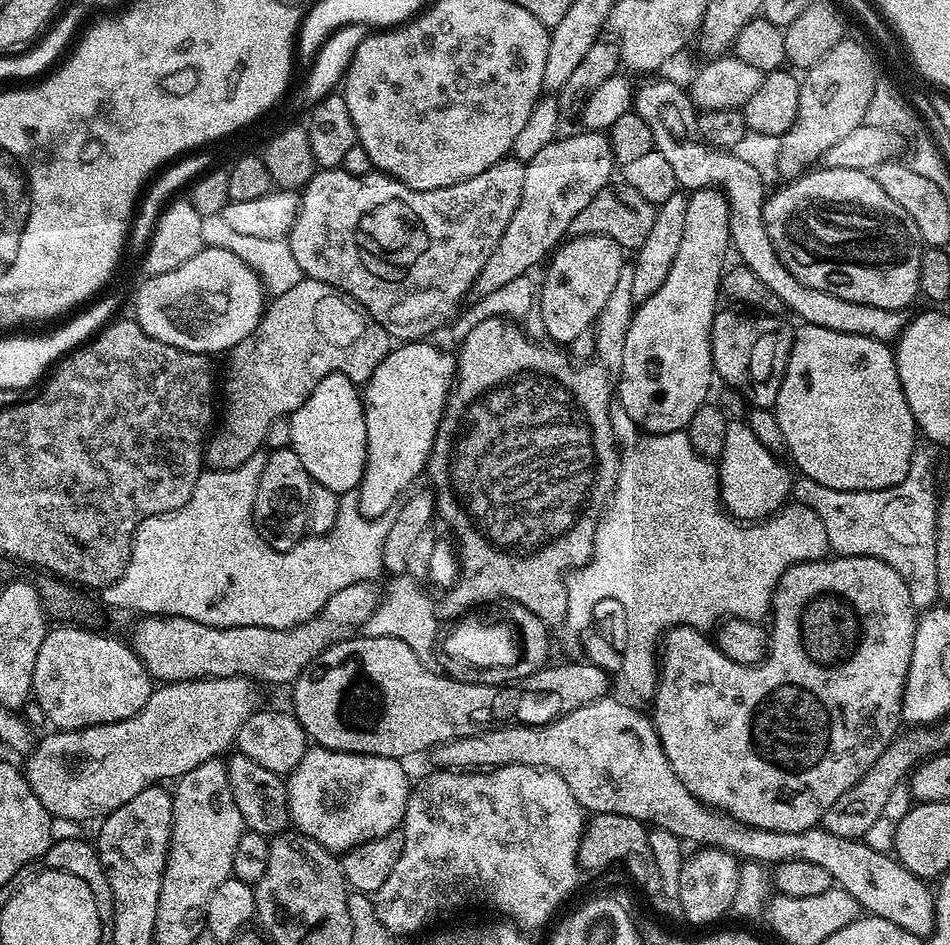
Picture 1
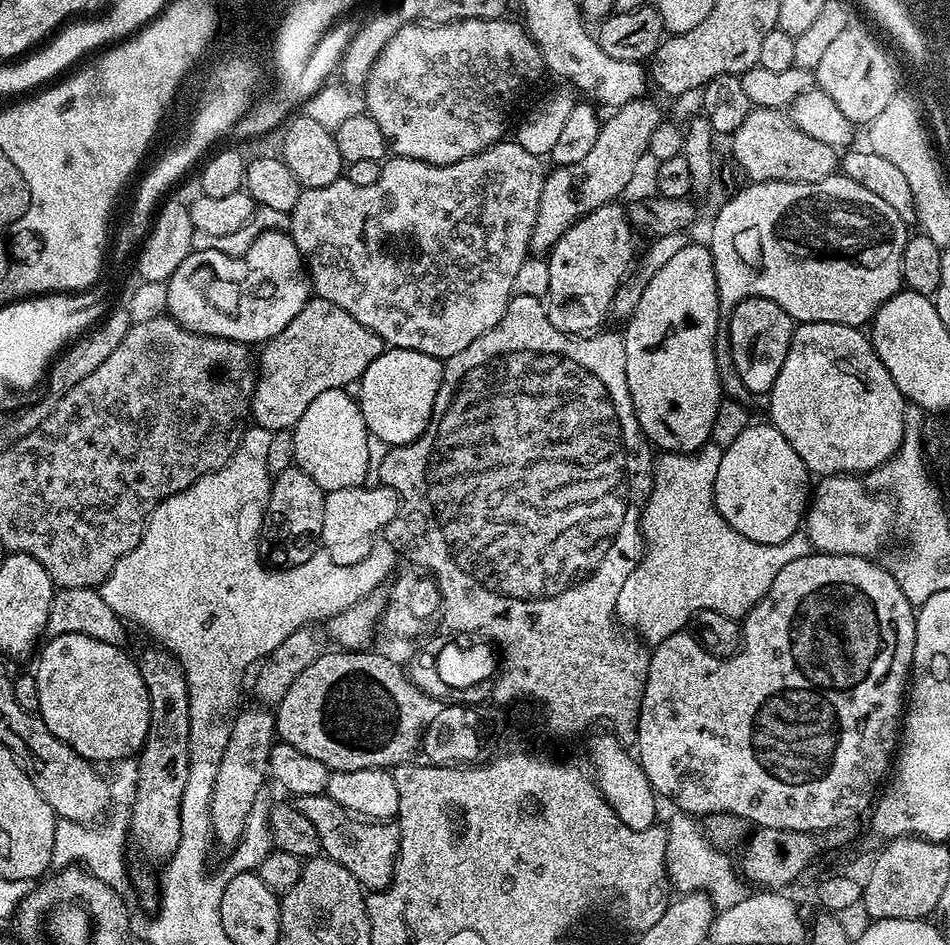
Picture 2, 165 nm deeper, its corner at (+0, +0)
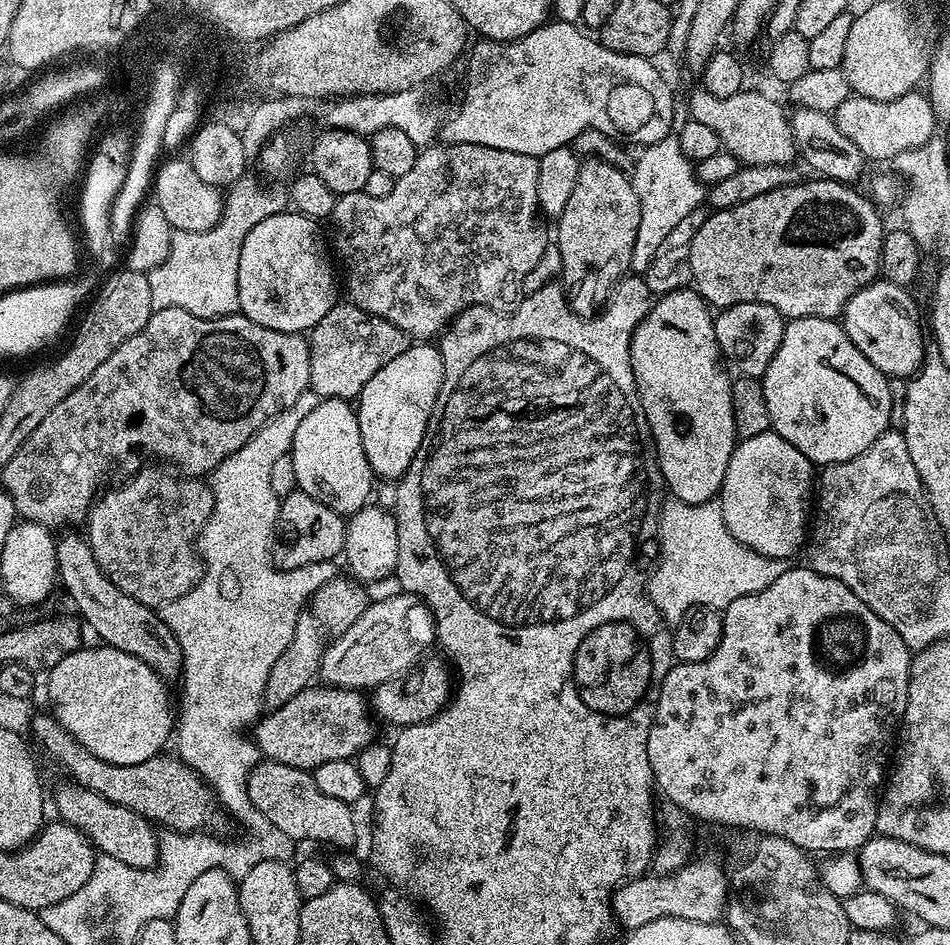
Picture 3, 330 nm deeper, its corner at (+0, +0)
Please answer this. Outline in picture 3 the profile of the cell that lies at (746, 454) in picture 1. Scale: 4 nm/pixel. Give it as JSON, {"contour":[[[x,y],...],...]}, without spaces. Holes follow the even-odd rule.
{"contour":[[[771,430],[762,434],[754,434],[754,438],[746,438],[737,443],[730,454],[730,462],[726,466],[726,474],[722,478],[722,486],[718,493],[718,503],[722,510],[722,518],[726,518],[726,530],[742,542],[742,546],[750,546],[758,554],[766,558],[793,559],[796,551],[806,544],[806,533],[810,528],[810,505],[814,500],[814,465],[786,438]]]}

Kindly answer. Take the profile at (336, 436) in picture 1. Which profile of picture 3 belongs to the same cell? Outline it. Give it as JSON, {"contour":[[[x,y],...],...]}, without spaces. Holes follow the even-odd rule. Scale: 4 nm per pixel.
{"contour":[[[324,398],[311,405],[306,418],[298,422],[298,430],[294,430],[290,455],[294,462],[297,489],[310,494],[310,498],[318,498],[322,506],[330,506],[330,510],[347,518],[371,501],[368,499],[372,496],[374,473],[372,467],[368,465],[366,450],[362,450],[362,434],[358,426],[356,408],[349,401]]]}

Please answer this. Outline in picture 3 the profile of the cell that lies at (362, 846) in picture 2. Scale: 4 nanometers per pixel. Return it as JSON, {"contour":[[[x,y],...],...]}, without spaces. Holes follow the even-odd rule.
{"contour":[[[261,759],[248,776],[248,797],[252,805],[291,840],[313,840],[316,844],[333,844],[336,850],[348,850],[353,847],[351,844],[356,840],[353,805],[338,802],[338,798],[330,798],[330,794],[322,794],[322,790],[316,788],[311,771]]]}

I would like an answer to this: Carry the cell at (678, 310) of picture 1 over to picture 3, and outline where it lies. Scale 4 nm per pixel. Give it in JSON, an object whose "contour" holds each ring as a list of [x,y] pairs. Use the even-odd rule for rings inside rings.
{"contour":[[[673,287],[664,297],[653,303],[651,310],[634,330],[630,342],[630,366],[636,389],[652,431],[656,446],[656,460],[660,463],[660,477],[673,497],[687,504],[701,504],[716,500],[730,454],[736,449],[738,437],[734,430],[734,410],[730,406],[732,380],[724,373],[725,361],[716,341],[712,325],[713,309],[695,287]]]}

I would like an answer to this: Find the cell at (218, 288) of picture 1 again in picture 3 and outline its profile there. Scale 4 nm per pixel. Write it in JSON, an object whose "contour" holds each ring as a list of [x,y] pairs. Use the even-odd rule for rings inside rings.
{"contour":[[[281,210],[270,218],[262,218],[250,234],[246,234],[246,242],[242,246],[242,254],[238,258],[238,294],[240,295],[239,311],[258,326],[266,326],[279,332],[307,333],[338,302],[336,296],[336,280],[332,277],[332,268],[320,257],[316,249],[317,225],[308,216],[295,210]]]}

